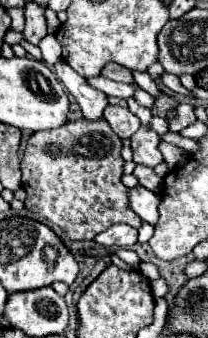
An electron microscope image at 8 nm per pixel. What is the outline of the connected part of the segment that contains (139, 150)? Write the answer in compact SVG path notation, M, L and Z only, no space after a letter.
M142 126L132 138L130 138L130 146L134 150L134 162L136 164L144 164L144 166L158 166L162 164L162 154L158 150L160 138L156 132L152 132L148 126Z

